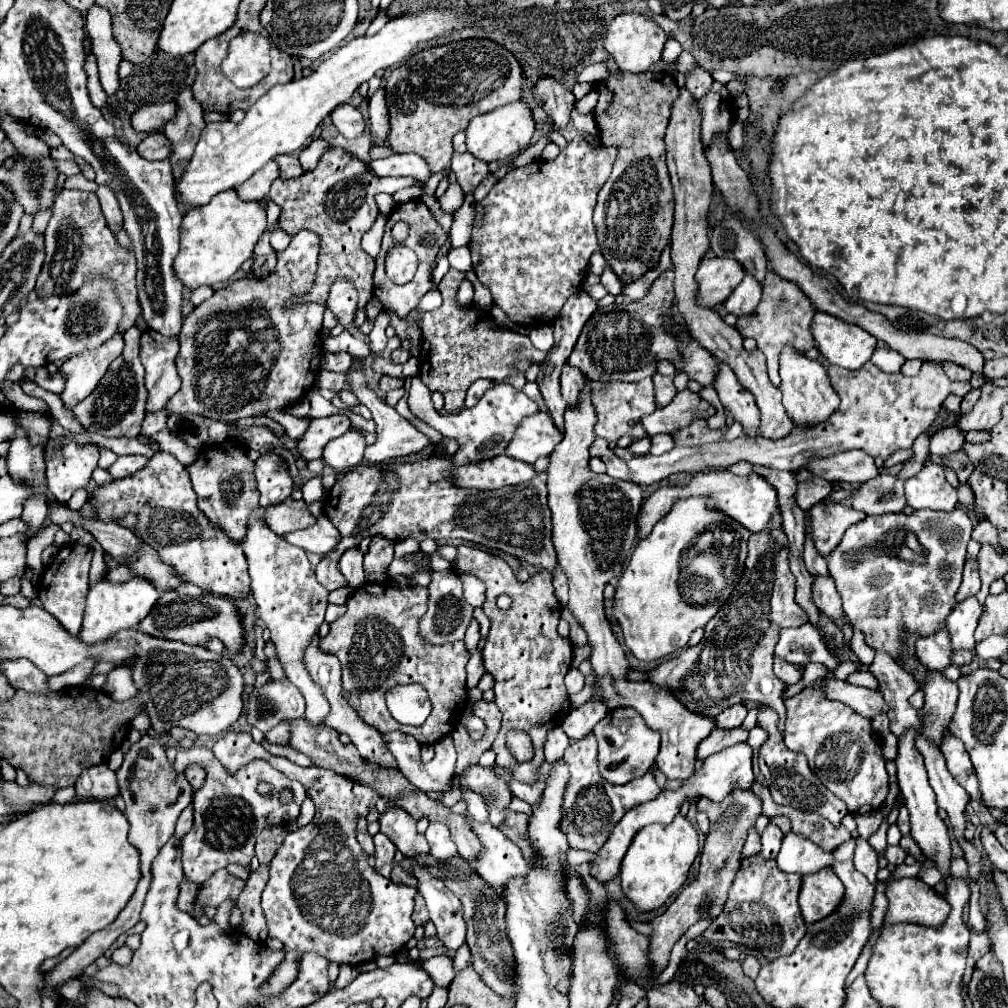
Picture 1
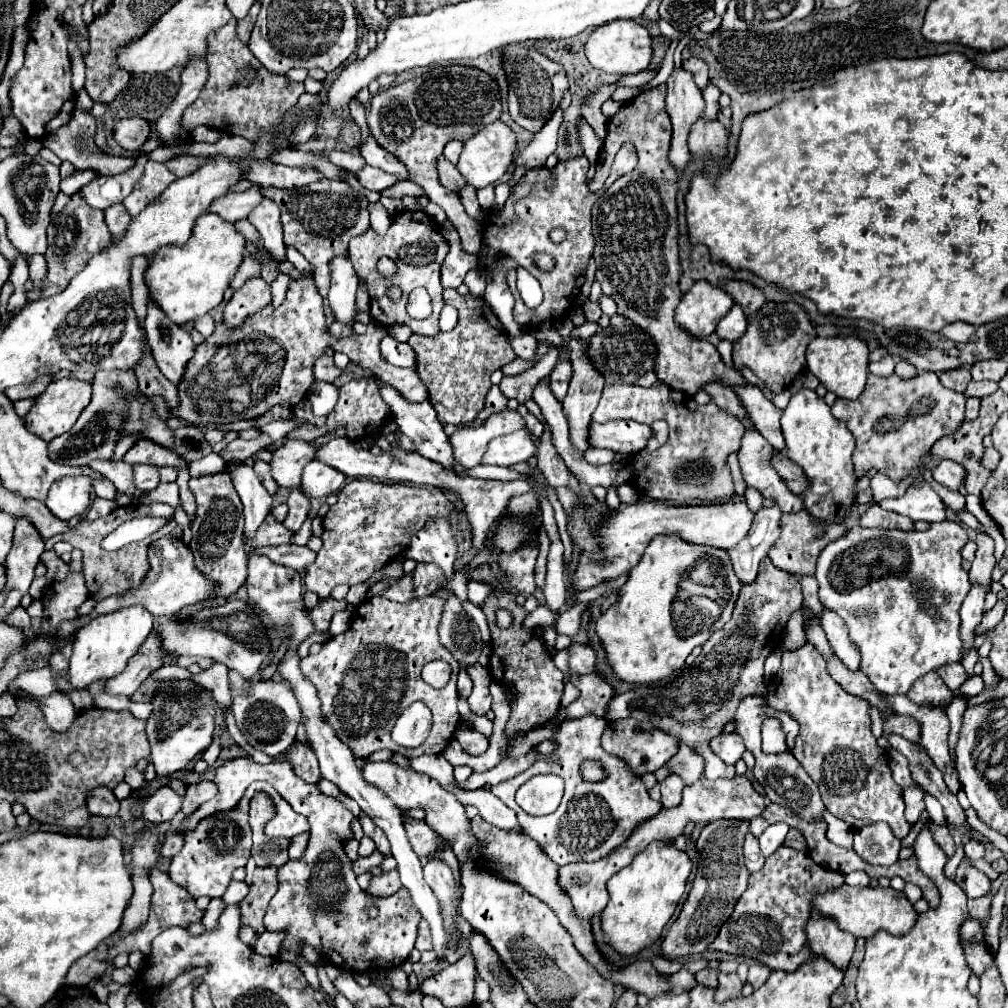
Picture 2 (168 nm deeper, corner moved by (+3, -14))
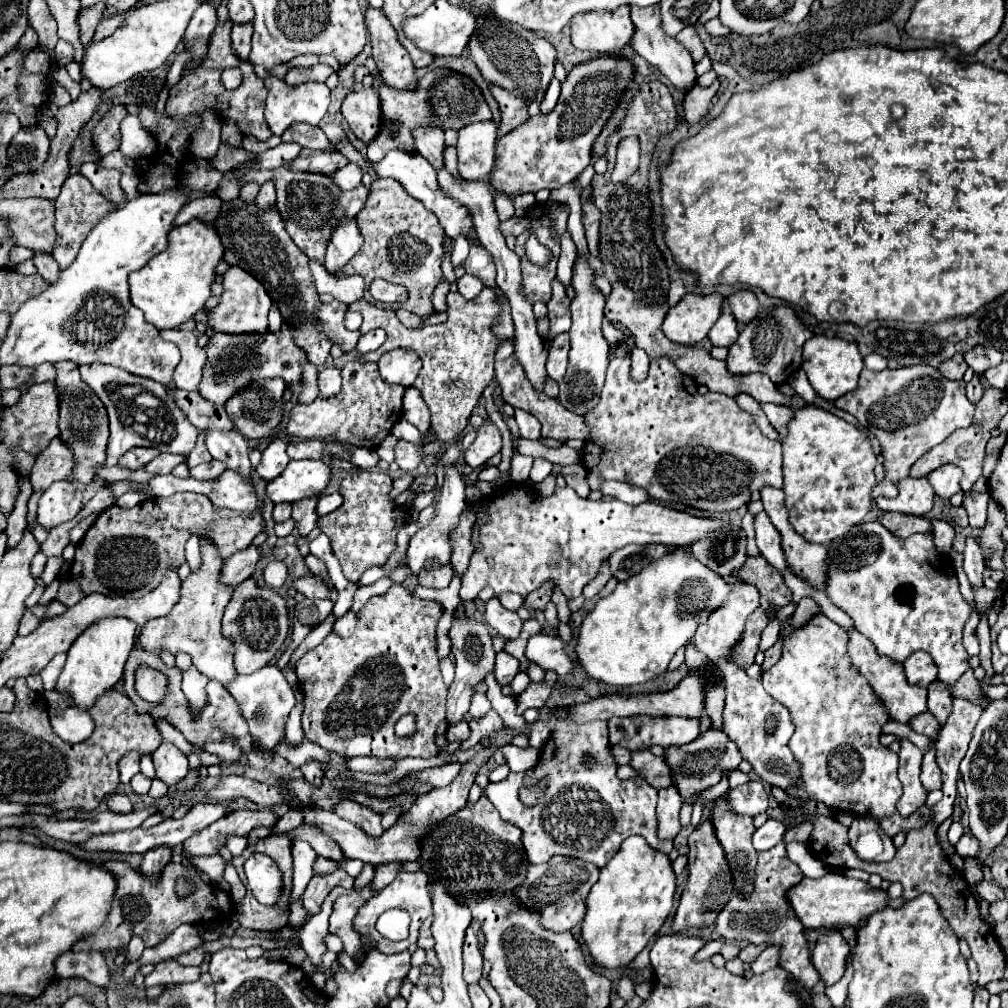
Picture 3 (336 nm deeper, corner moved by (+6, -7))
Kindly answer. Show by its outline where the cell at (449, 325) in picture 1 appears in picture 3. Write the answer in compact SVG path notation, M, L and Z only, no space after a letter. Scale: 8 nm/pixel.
M482 289L482 293L466 301L460 293L448 293L448 321L444 325L424 327L420 331L412 331L404 327L392 309L378 309L366 299L360 299L348 307L350 311L358 311L364 317L362 333L370 329L382 327L388 335L385 344L375 351L363 354L359 361L362 363L377 363L380 357L396 347L412 349L422 359L422 371L414 383L414 387L422 393L424 403L432 413L432 431L436 433L438 441L452 441L462 435L472 409L478 405L484 387L494 379L494 353L496 353L496 339L492 335L492 319L496 319L496 297L492 289Z

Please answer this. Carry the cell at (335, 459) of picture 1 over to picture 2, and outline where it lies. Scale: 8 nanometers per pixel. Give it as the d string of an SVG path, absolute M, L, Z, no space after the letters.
M313 460L303 470L303 482L301 488L309 498L325 498L339 488L343 488L347 476L339 470L333 470L333 466L323 464L321 460Z

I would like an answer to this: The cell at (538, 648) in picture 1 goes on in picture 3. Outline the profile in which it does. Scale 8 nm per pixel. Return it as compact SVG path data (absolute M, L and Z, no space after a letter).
M548 671L542 683L530 683L530 685L526 687L526 691L520 693L520 695L516 697L518 713L522 715L522 713L524 713L526 709L530 709L530 707L534 707L534 709L542 709L542 707L546 705L548 697L550 697L550 693L554 691L556 681L558 681L558 675L556 675L554 671L552 671L552 673Z

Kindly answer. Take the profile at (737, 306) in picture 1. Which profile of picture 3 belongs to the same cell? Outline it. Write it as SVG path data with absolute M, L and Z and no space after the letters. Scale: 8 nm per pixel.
M722 313L708 333L714 347L730 347L738 339L738 327L732 313Z

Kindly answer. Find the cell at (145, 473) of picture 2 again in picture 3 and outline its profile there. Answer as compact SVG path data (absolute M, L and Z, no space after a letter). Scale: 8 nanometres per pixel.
M160 453L152 463L148 463L148 467L144 467L146 471L154 473L154 475L168 475L176 465L184 463L186 455L174 455L174 453Z

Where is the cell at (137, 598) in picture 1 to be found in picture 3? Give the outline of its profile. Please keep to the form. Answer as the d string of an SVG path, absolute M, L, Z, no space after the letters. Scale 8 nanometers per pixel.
M124 617L102 619L100 623L94 623L90 631L84 631L84 635L80 635L70 647L66 665L54 689L60 693L68 693L72 697L72 707L88 711L102 693L112 689L122 679L124 663L136 643L136 629L138 627Z

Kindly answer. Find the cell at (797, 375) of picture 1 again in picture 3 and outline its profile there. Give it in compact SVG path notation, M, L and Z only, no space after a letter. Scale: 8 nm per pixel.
M810 405L804 411L794 411L782 449L784 503L788 521L798 535L810 543L830 543L864 521L872 509L872 489L876 485L876 453L864 431Z

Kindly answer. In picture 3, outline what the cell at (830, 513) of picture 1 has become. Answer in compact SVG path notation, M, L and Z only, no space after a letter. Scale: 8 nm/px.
M764 511L754 517L754 529L756 529L756 543L758 543L758 549L764 555L764 559L778 571L786 569L788 565L784 565L780 535L776 535L776 529L772 527L772 523L770 523L768 515L764 515Z

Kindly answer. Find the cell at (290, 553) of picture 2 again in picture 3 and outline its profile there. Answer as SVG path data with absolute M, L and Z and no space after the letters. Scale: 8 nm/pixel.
M254 545L232 555L230 559L226 559L222 563L220 583L224 583L226 587L232 587L232 589L238 587L244 579L248 579L254 573L258 559L260 559L260 547L254 547Z

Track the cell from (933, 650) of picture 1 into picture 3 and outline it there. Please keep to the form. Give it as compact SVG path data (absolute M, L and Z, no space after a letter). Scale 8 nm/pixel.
M968 669L962 677L960 677L960 683L956 683L956 687L950 687L950 691L954 693L954 697L960 697L960 699L966 699L970 703L976 703L980 705L982 709L988 707L990 699L986 697L986 693L980 689L980 683L978 679L974 677L972 669Z

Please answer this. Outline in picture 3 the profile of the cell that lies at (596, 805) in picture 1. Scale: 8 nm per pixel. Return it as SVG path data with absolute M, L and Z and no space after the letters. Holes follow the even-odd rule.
M562 717L556 721L556 731L550 735L548 743L542 747L540 761L534 769L528 769L524 773L510 773L504 781L500 783L488 783L484 789L484 795L490 799L490 803L498 809L500 817L504 821L510 821L512 825L522 829L522 845L526 849L528 861L532 865L546 863L554 855L568 855L576 857L582 861L588 861L596 865L598 869L604 867L620 849L622 841L628 839L630 835L640 835L646 839L646 843L660 851L660 853L670 853L672 843L664 843L656 839L656 789L646 783L644 777L636 775L630 779L620 779L616 775L616 763L614 757L608 749L608 723L606 721L592 721L592 723L568 723L568 717ZM584 757L590 757L590 763L582 763ZM546 779L546 791L540 803L528 807L520 805L520 787L530 787L536 785L538 781Z

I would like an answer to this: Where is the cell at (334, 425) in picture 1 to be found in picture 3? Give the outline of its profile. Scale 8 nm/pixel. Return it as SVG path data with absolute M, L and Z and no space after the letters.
M274 439L266 451L262 451L262 461L256 467L256 473L264 481L276 479L288 465L288 455L286 455L286 441L284 439Z

